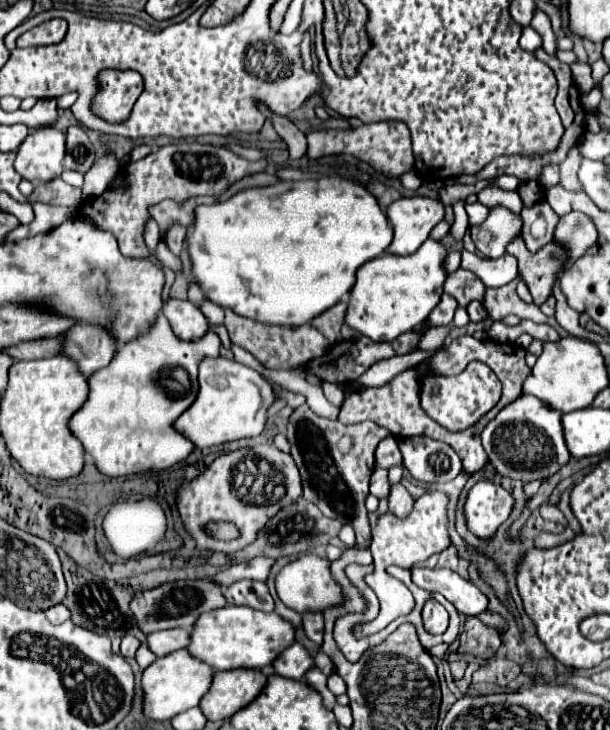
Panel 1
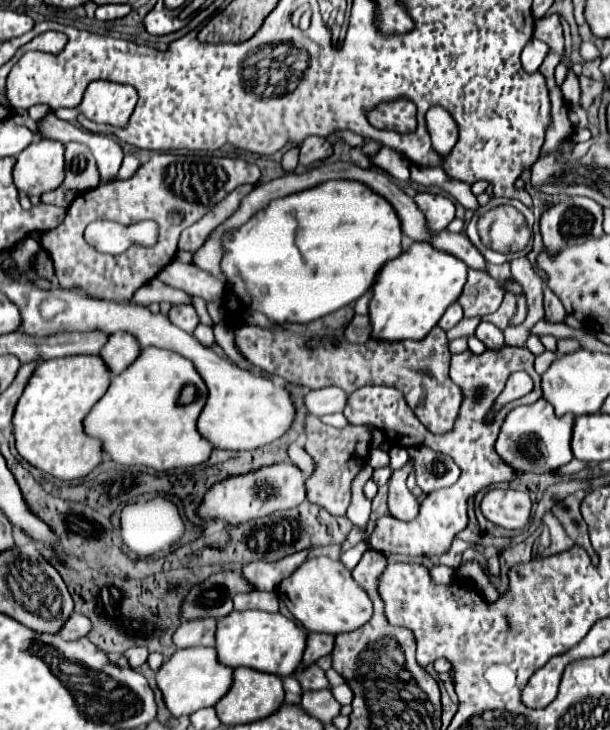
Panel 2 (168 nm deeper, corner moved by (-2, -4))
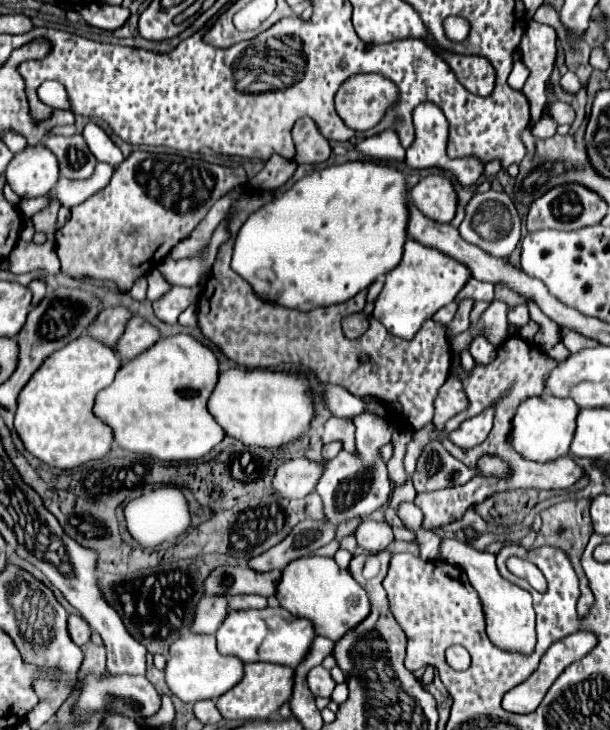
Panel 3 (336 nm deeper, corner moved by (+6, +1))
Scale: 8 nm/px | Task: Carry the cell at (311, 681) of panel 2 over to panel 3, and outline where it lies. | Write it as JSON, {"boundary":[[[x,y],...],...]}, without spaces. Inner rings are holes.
{"boundary":[[[318,665],[318,667],[310,669],[310,671],[308,671],[306,681],[308,681],[310,691],[312,691],[316,697],[326,697],[326,699],[330,699],[332,689],[336,687],[334,679],[330,677],[330,671],[328,671],[328,669],[324,669],[322,665]]]}

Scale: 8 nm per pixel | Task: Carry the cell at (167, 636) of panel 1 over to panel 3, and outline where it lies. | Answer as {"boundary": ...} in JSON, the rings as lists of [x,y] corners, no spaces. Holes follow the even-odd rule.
{"boundary":[[[202,597],[198,607],[196,607],[196,617],[192,631],[194,633],[216,633],[222,621],[228,615],[228,605],[226,597]]]}

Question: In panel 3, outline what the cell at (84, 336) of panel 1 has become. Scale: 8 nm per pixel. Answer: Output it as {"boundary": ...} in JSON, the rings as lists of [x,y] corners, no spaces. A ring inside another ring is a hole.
{"boundary":[[[136,315],[126,325],[126,331],[114,349],[122,357],[122,361],[132,361],[134,357],[150,349],[158,339],[160,339],[160,331],[144,317]]]}

